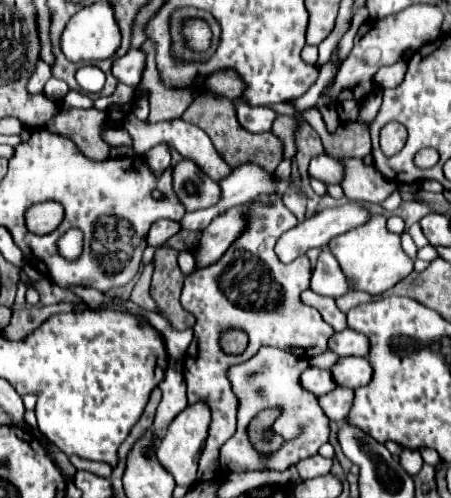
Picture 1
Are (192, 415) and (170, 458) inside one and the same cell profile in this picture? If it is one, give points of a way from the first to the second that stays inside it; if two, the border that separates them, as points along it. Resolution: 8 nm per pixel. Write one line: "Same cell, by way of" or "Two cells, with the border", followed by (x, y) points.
Same cell, by way of (190, 444)

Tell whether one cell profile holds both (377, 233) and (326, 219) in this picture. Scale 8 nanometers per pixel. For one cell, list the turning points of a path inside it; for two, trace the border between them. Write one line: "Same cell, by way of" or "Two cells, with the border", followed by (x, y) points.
Two cells, with the border (327, 248), (337, 236), (346, 234), (355, 228), (363, 227), (363, 224), (366, 224), (373, 215)

